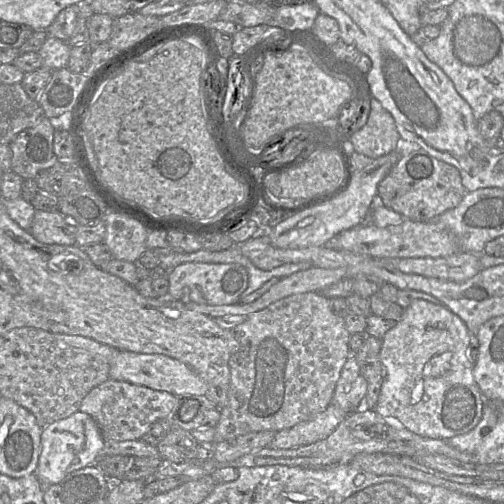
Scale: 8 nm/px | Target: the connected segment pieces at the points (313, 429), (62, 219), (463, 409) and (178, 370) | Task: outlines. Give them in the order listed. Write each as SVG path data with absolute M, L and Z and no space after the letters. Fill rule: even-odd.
M331 403L314 418L276 432L269 447L290 449L325 439L333 433L346 416L347 414Z
M36 210L29 233L44 244L75 245L77 225L59 211Z
M423 299L414 300L407 308L404 309L401 320L394 327L390 328L382 339L382 347L379 358L384 367L384 381L374 410L387 421L393 421L395 423L400 422L408 430L422 437L448 441L456 435L471 431L480 422L484 407L484 397L473 376L474 365L468 359L468 348L472 339L473 333L468 330L462 319L443 304L433 304Z
M120 351L110 368L109 378L166 391L176 397L205 395L207 392L207 384L190 366L164 354Z

